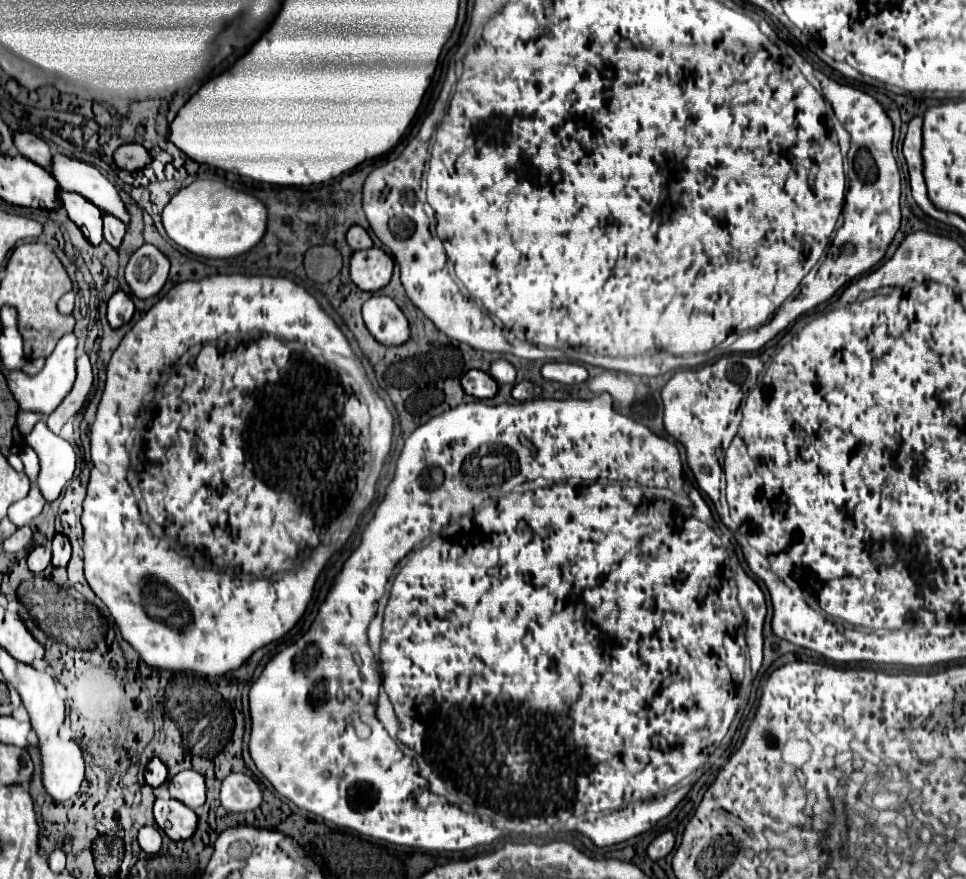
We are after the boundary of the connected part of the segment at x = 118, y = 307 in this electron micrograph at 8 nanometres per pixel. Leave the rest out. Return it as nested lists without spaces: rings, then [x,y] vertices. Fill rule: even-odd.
[[[118,290],[110,300],[108,300],[108,322],[112,328],[120,328],[122,324],[130,322],[134,314],[134,302],[132,298],[124,292]]]

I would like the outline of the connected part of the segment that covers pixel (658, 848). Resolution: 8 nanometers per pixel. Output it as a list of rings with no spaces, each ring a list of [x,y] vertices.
[[[666,830],[666,832],[658,834],[658,836],[652,840],[652,844],[648,846],[648,856],[650,856],[652,860],[660,860],[660,858],[664,858],[666,854],[670,854],[672,848],[674,848],[674,834],[672,834],[670,830]]]

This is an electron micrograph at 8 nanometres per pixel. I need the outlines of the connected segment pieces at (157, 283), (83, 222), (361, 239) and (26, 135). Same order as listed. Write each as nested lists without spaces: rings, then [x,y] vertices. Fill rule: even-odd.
[[[142,244],[126,266],[126,280],[138,298],[158,294],[168,278],[170,260],[154,244]]]
[[[60,190],[60,204],[68,212],[68,218],[78,224],[82,234],[92,242],[100,244],[102,238],[102,212],[90,200],[76,192]]]
[[[352,226],[348,230],[348,244],[352,250],[366,250],[366,248],[372,248],[372,238],[362,226]]]
[[[14,132],[12,138],[14,138],[16,150],[22,156],[26,156],[28,160],[32,160],[32,162],[36,162],[36,164],[40,164],[44,168],[50,164],[52,152],[50,152],[50,148],[48,148],[48,144],[44,140],[40,140],[38,136],[34,136],[30,132]]]

